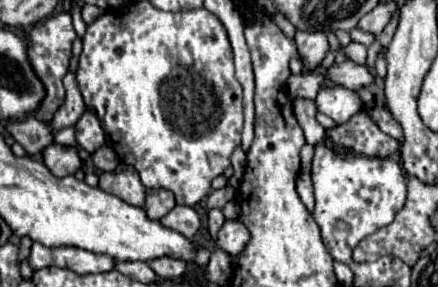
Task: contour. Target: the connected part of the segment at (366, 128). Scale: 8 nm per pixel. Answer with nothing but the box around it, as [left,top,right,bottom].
[327,110,399,158]

